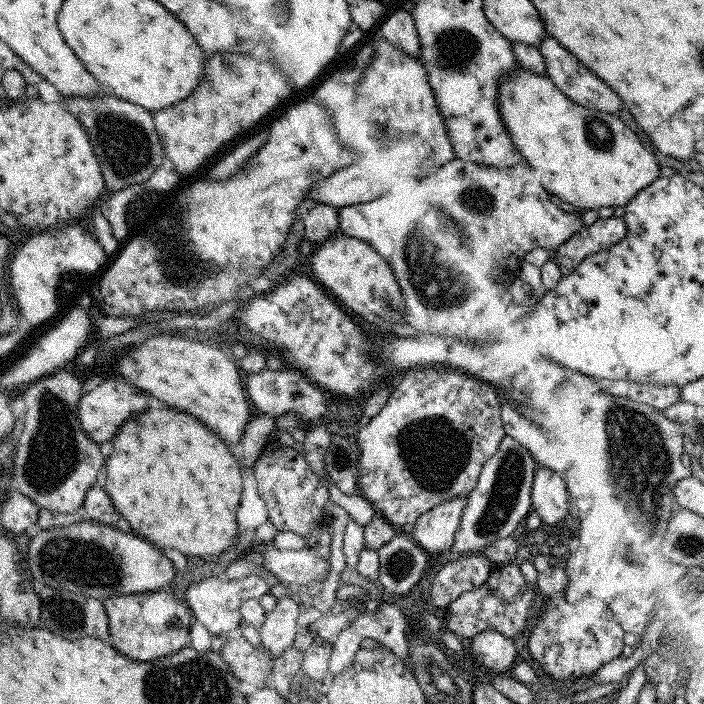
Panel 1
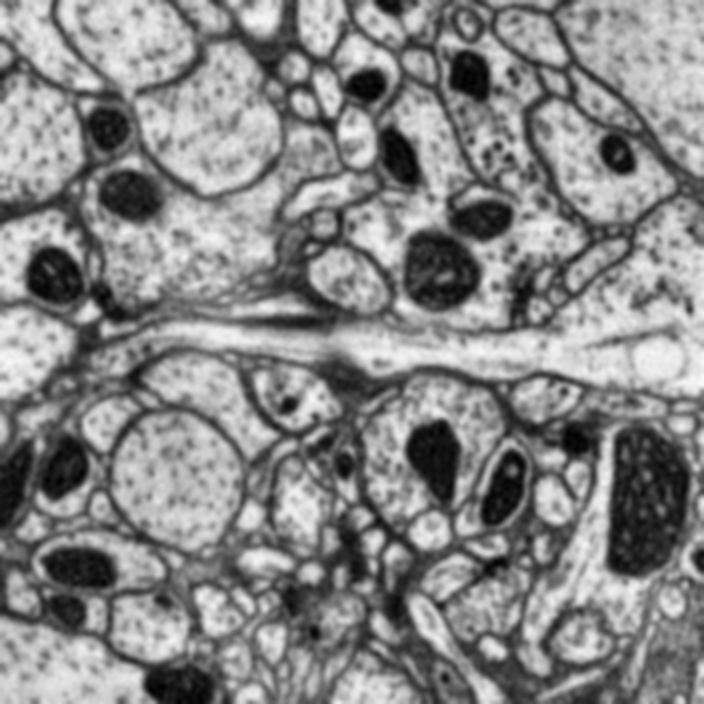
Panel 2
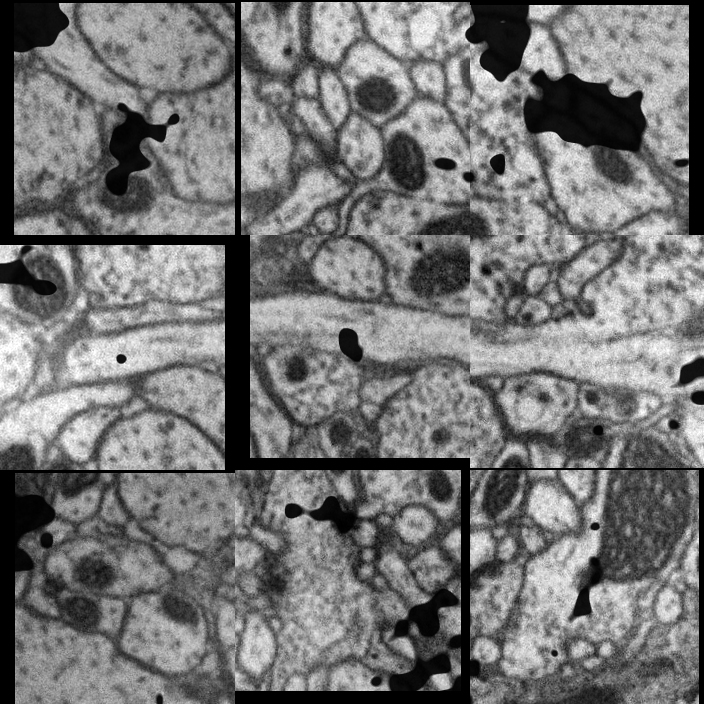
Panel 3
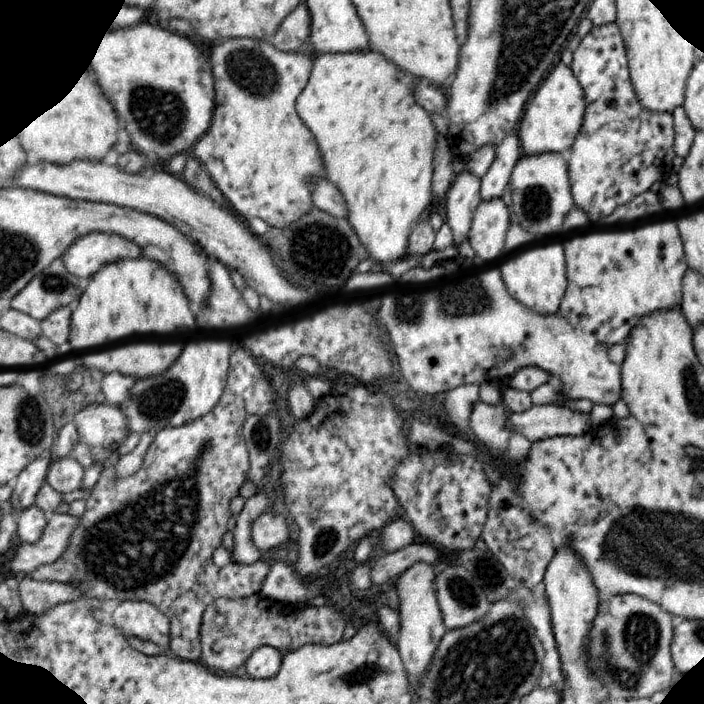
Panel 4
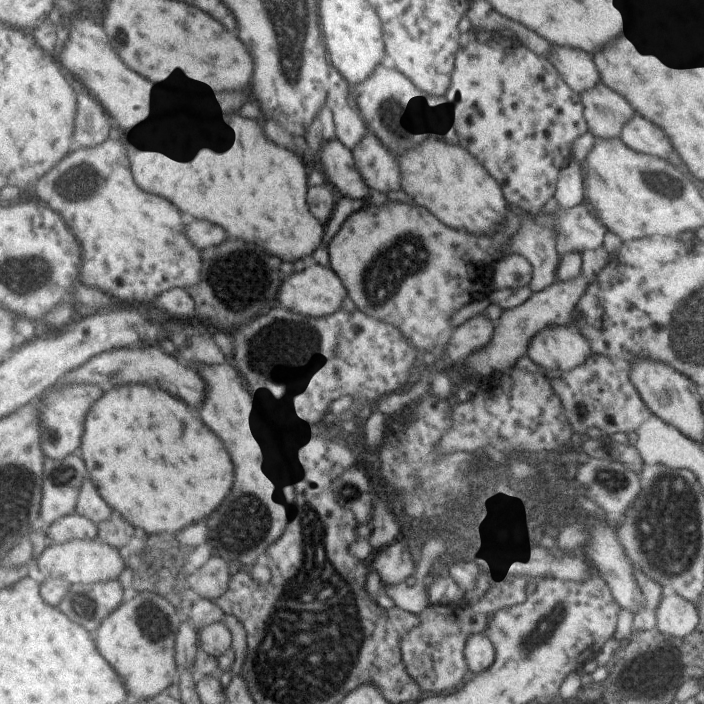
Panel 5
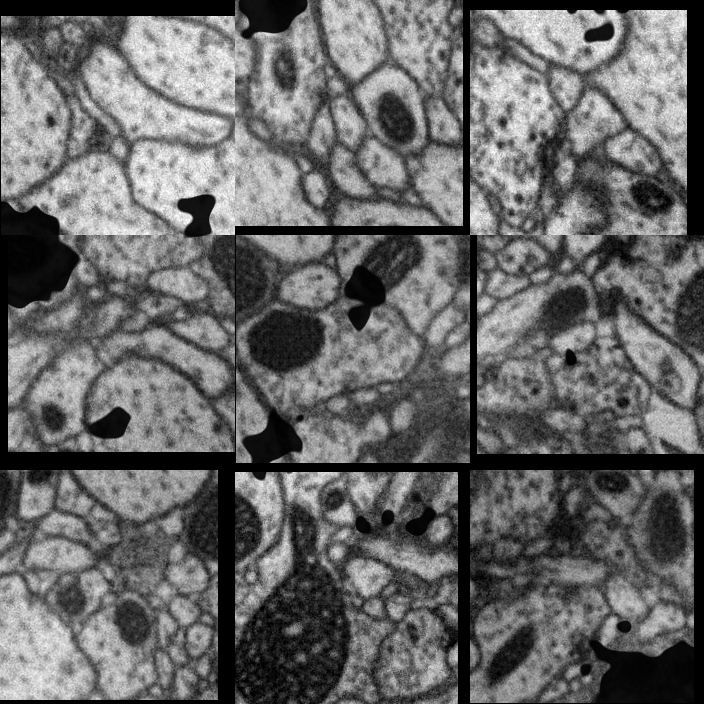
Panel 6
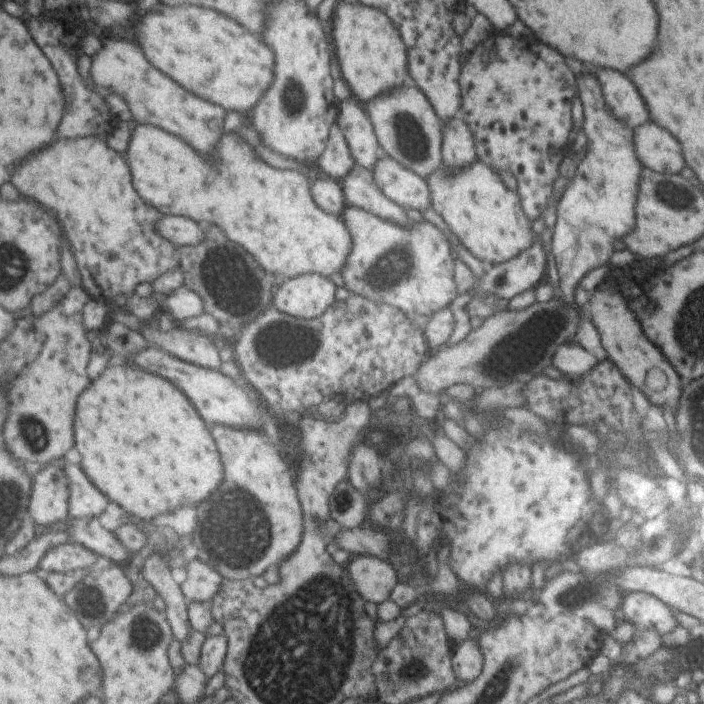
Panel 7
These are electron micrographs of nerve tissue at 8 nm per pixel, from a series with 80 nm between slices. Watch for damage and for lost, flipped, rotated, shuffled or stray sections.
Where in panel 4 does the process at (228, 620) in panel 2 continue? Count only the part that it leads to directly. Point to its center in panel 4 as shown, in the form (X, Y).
(64, 476)

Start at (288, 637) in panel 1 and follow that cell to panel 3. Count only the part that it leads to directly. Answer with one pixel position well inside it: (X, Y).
(256, 651)

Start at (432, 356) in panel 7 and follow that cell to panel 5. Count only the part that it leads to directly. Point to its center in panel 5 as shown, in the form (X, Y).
(555, 306)

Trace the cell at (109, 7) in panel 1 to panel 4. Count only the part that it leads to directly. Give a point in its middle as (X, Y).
(403, 6)

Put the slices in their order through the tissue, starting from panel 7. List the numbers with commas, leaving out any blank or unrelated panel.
7, 6, 5, 4, 3, 2, 1

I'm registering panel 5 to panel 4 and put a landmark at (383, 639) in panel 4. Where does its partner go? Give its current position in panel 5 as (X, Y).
(563, 561)

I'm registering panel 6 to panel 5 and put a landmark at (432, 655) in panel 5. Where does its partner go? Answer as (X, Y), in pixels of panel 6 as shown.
(420, 657)

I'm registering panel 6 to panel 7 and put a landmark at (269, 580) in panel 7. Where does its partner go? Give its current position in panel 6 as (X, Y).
(257, 582)

